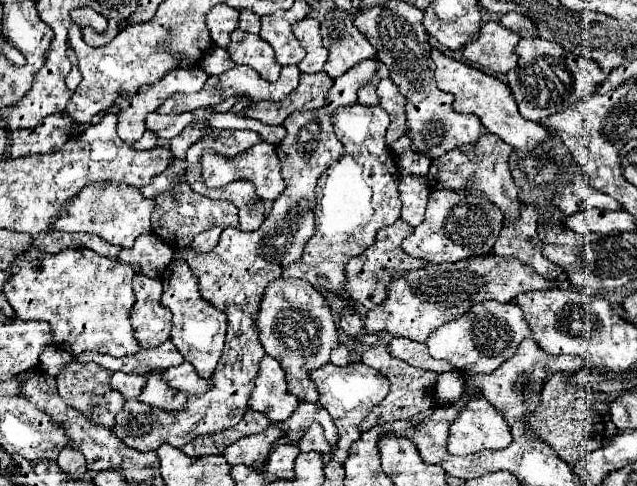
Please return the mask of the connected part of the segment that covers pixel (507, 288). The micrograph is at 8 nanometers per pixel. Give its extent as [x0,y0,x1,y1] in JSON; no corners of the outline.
[364,256,566,342]

